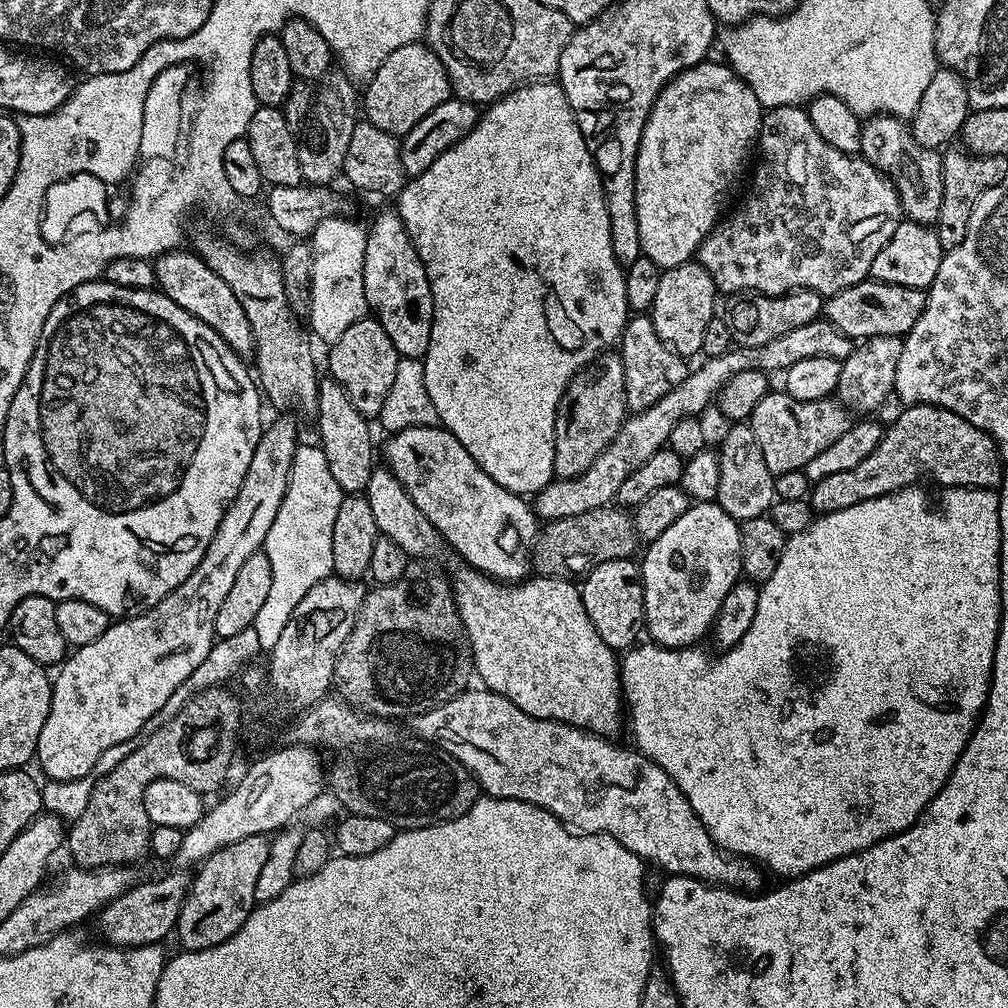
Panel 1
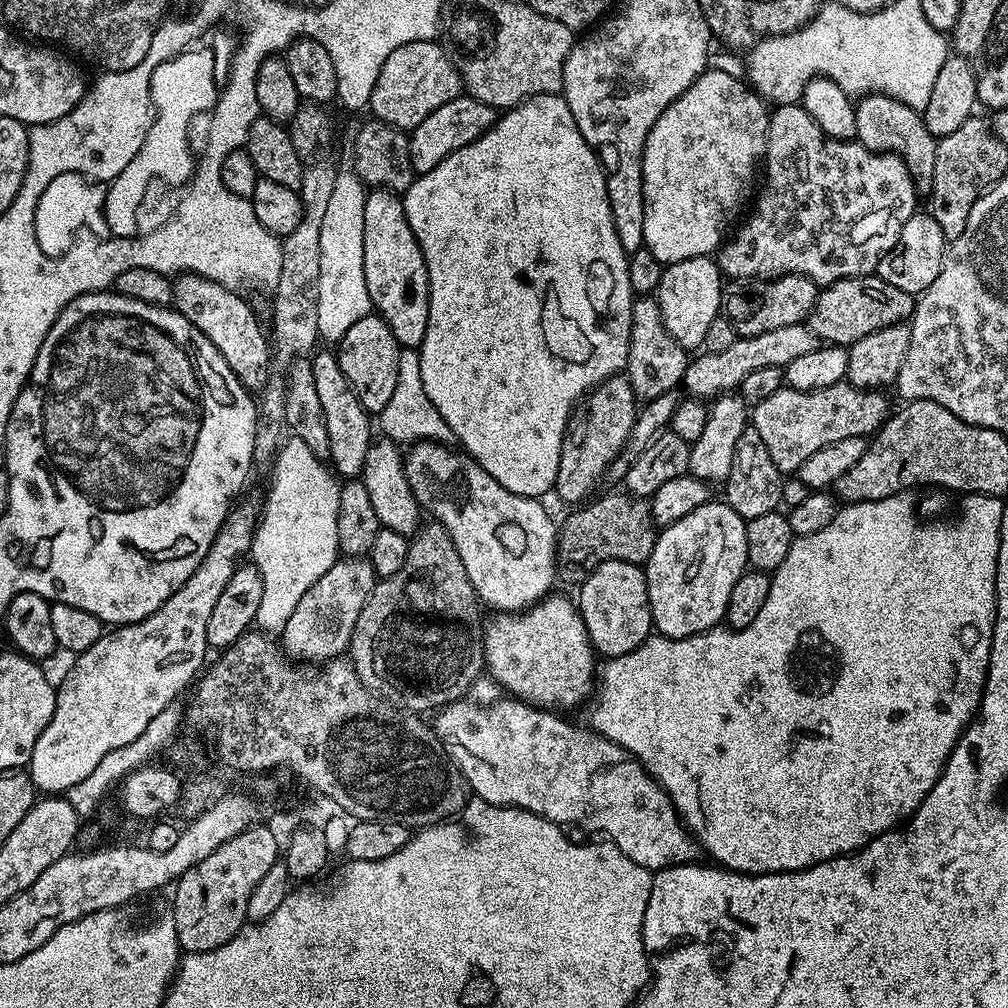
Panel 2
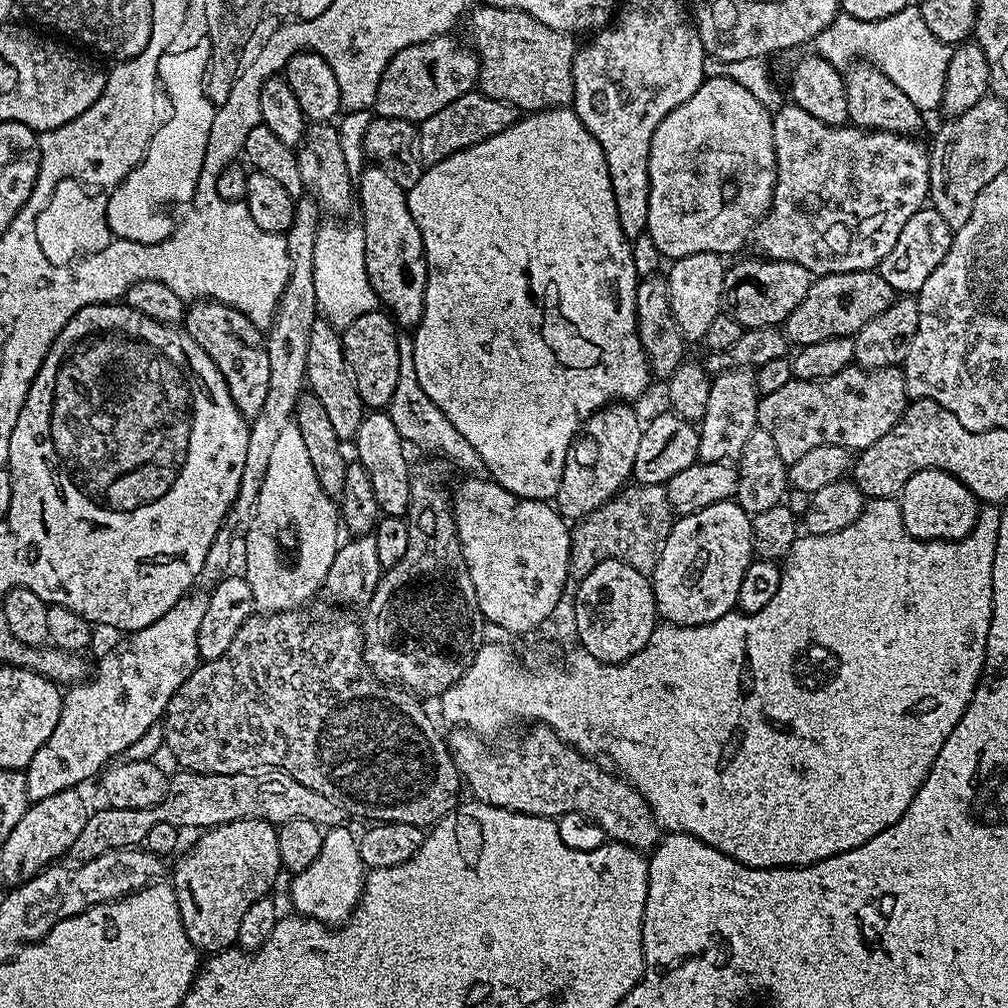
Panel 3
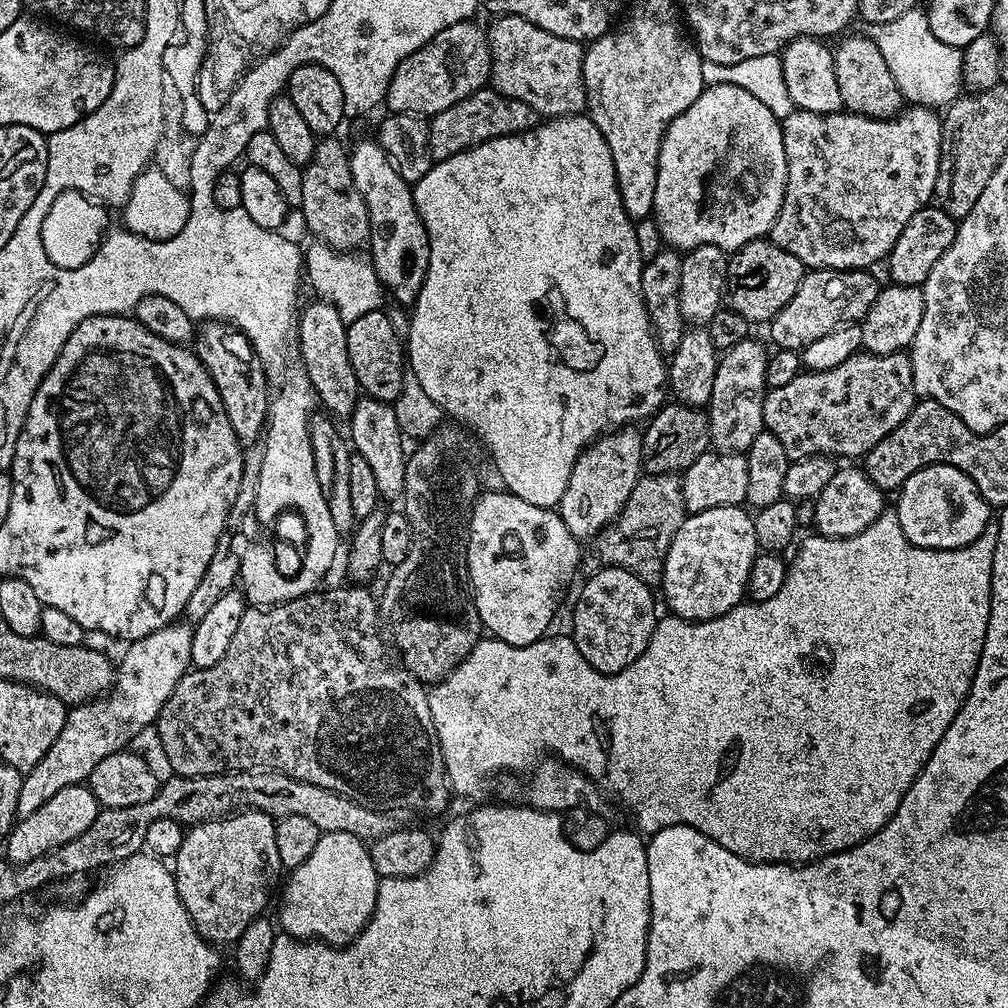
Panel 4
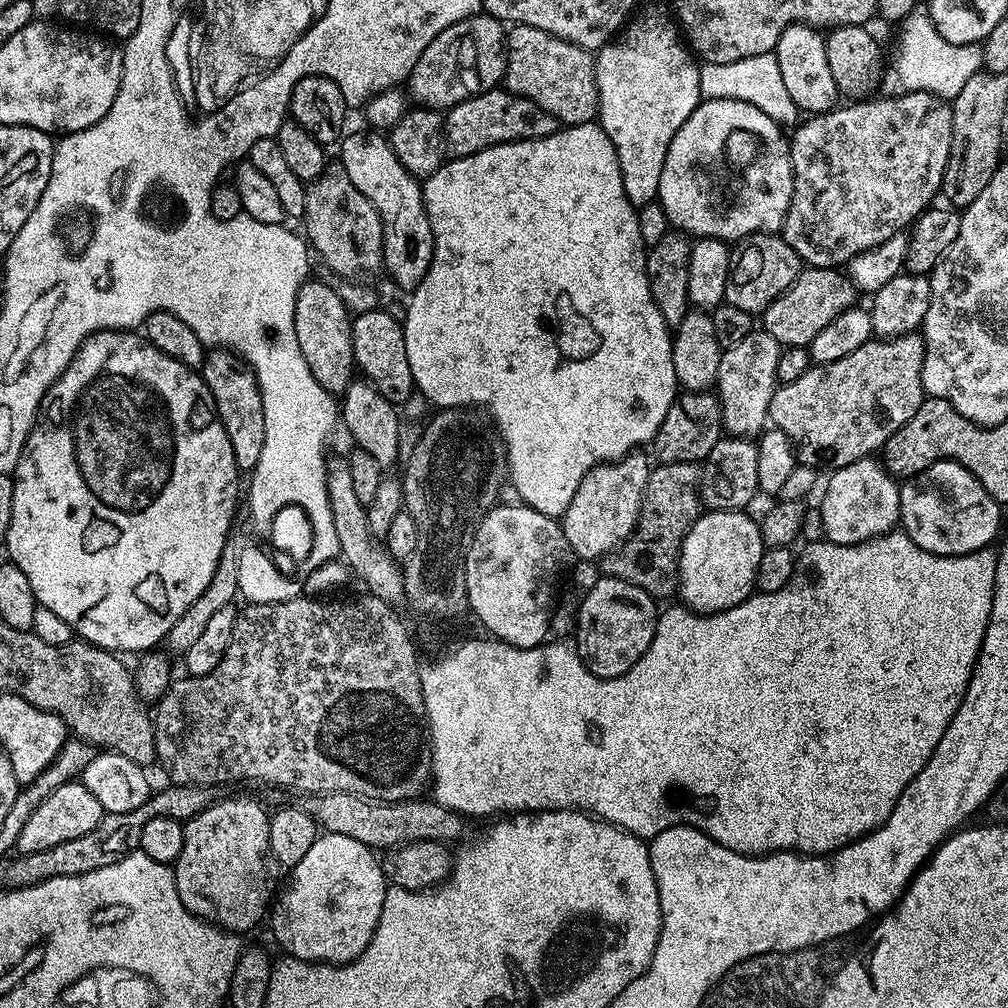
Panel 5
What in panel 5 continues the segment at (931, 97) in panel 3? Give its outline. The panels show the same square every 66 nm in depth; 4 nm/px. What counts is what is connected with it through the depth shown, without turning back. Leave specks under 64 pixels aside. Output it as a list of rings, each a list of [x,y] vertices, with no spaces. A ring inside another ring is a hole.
[[[913,14],[907,17],[899,28],[900,49],[896,52],[896,76],[900,79],[901,89],[910,92],[930,92],[933,96],[940,96],[951,102],[958,94],[958,90],[962,90],[962,86],[966,86],[966,82],[970,82],[970,78],[974,78],[974,74],[981,71],[984,60],[983,51],[975,44],[946,42],[946,38],[938,34],[934,22],[927,14],[920,14],[920,16]]]

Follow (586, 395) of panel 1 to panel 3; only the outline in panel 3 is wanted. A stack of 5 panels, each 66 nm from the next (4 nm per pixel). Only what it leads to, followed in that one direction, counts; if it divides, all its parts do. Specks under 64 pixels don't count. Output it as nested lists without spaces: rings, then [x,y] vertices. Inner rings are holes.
[[[613,402],[599,408],[593,416],[583,421],[579,432],[575,433],[572,445],[564,454],[562,482],[556,486],[555,507],[561,516],[569,522],[579,522],[594,510],[601,508],[610,497],[616,495],[632,480],[634,457],[638,455],[638,442],[642,431],[642,420],[628,402]]]

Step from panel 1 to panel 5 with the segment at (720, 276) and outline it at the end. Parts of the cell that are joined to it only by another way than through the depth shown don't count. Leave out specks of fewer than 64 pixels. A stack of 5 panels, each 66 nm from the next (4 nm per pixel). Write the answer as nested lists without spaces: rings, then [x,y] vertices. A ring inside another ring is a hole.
[[[905,91],[904,96],[888,96],[885,100],[872,100],[876,98],[864,98],[859,102],[848,102],[845,108],[840,108],[841,106],[833,107],[831,112],[822,112],[819,114],[812,114],[807,117],[808,120],[803,124],[803,122],[797,123],[795,125],[794,131],[796,133],[790,136],[791,145],[791,155],[792,155],[792,166],[793,166],[793,196],[790,198],[789,209],[786,210],[784,225],[782,227],[782,235],[787,244],[792,247],[792,249],[797,252],[800,256],[801,261],[805,265],[811,266],[813,268],[836,268],[837,266],[847,265],[849,260],[853,260],[858,254],[862,254],[866,250],[870,250],[874,246],[878,246],[882,242],[886,242],[886,238],[890,238],[894,234],[899,232],[904,232],[905,229],[909,227],[915,221],[916,217],[924,211],[925,208],[929,207],[933,203],[932,200],[941,191],[944,182],[944,171],[946,170],[946,162],[950,158],[950,138],[952,137],[952,105],[949,101],[942,99],[940,96],[933,96],[930,92],[910,92]]]

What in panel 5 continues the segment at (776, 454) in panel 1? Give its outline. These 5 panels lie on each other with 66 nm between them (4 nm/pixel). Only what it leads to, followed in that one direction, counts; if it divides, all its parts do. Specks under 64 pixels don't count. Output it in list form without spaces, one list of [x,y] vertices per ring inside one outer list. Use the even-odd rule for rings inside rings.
[[[916,332],[867,340],[846,358],[813,364],[802,378],[780,384],[770,398],[771,427],[792,440],[804,466],[821,466],[828,460],[829,469],[835,470],[871,457],[924,403],[923,361],[924,338]]]

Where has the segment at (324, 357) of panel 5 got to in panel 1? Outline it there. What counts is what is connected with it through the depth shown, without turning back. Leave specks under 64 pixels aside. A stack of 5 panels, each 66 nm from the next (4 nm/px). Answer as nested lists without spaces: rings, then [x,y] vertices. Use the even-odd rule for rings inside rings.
[[[324,378],[319,381],[319,385],[314,423],[320,427],[318,444],[324,449],[324,464],[330,466],[330,478],[338,482],[341,493],[363,493],[365,486],[370,482],[370,474],[374,467],[369,421],[358,410],[354,410],[354,402],[346,398],[346,390],[342,390],[337,380]]]

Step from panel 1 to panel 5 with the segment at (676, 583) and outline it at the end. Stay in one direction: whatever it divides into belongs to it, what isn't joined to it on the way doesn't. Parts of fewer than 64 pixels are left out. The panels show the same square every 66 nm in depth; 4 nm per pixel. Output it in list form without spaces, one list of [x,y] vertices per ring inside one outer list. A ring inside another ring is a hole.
[[[708,510],[690,526],[680,551],[678,596],[694,612],[724,612],[753,595],[764,539],[760,525],[744,510]]]

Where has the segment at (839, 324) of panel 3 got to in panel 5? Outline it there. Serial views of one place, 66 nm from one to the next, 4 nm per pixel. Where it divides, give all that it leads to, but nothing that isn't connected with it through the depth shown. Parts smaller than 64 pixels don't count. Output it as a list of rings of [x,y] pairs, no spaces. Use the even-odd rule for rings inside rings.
[[[801,267],[798,278],[762,314],[763,331],[769,332],[784,348],[807,348],[818,338],[822,326],[830,326],[838,314],[857,307],[858,289],[843,271],[836,268]]]

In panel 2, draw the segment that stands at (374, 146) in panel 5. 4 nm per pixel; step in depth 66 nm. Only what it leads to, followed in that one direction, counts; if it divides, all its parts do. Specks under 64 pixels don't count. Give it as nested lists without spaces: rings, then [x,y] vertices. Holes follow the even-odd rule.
[[[374,188],[365,198],[362,234],[365,280],[372,307],[390,326],[401,349],[419,349],[428,329],[428,263],[406,218],[403,199],[386,188]]]

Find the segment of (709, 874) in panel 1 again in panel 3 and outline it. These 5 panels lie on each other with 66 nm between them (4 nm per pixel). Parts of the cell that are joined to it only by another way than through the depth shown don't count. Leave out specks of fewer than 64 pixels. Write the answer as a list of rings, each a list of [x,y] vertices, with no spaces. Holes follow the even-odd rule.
[[[540,722],[535,726],[529,727],[532,728],[524,736],[524,741],[521,742],[520,748],[504,748],[501,752],[495,752],[494,749],[488,748],[488,744],[483,735],[477,734],[471,730],[456,730],[453,736],[449,735],[447,737],[448,746],[451,751],[454,762],[456,763],[456,769],[460,771],[463,783],[466,785],[467,791],[468,788],[472,791],[471,795],[477,800],[481,800],[483,804],[489,804],[490,806],[498,806],[499,808],[505,808],[511,812],[521,812],[522,814],[530,814],[531,816],[547,816],[549,818],[561,818],[560,816],[568,816],[571,812],[577,812],[580,816],[585,816],[588,820],[593,820],[602,831],[605,832],[607,839],[609,841],[615,842],[617,844],[625,844],[631,848],[637,850],[652,850],[660,843],[662,839],[662,828],[661,825],[657,824],[654,814],[652,813],[651,808],[648,807],[646,798],[642,795],[641,792],[636,789],[633,784],[629,784],[627,780],[621,778],[615,771],[607,772],[602,765],[599,764],[599,759],[589,758],[585,753],[579,752],[577,748],[571,748],[567,742],[565,742],[563,736],[557,734],[556,729],[549,728],[547,723]]]

